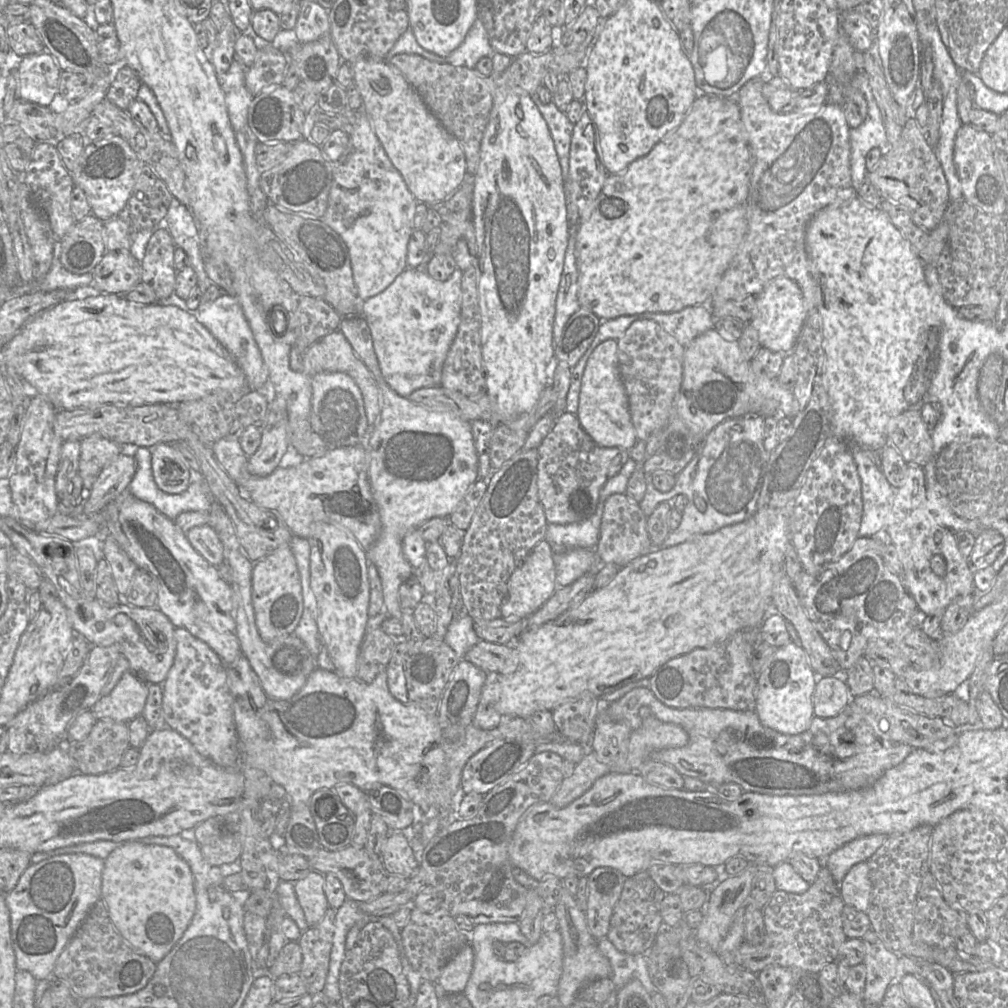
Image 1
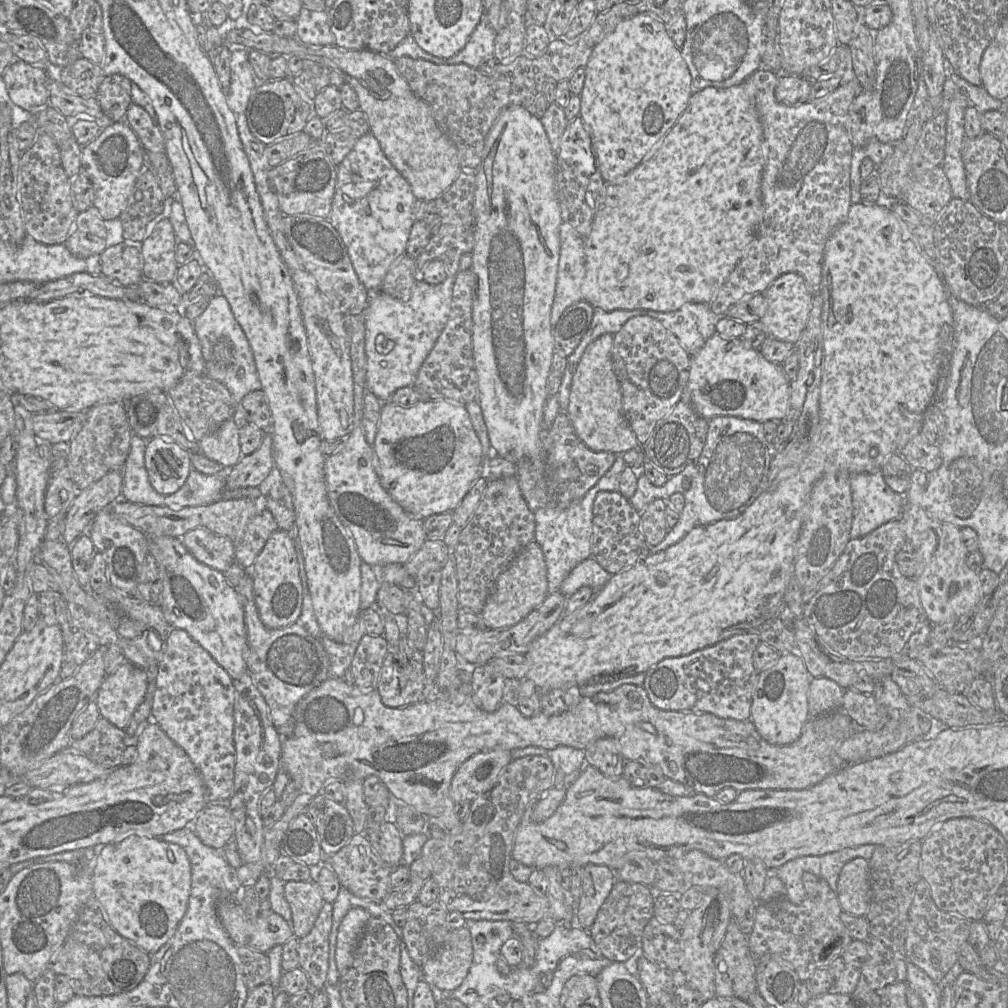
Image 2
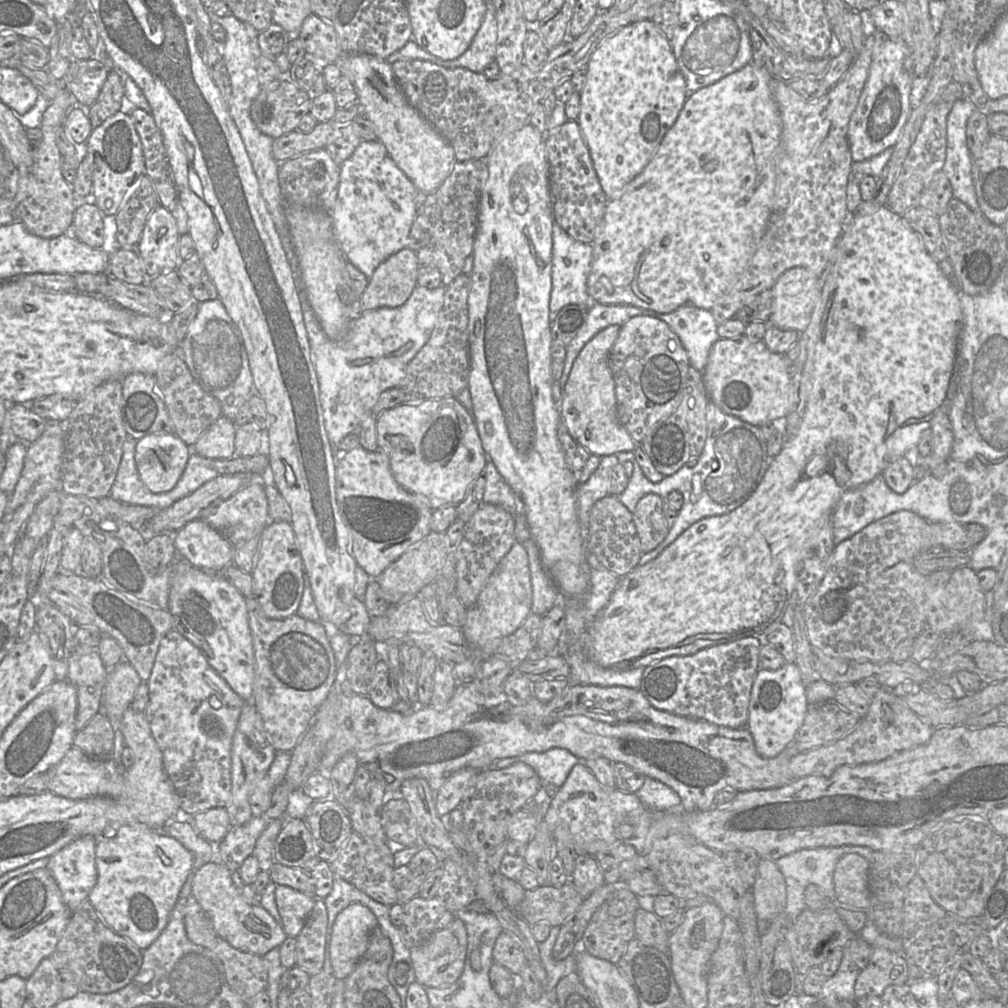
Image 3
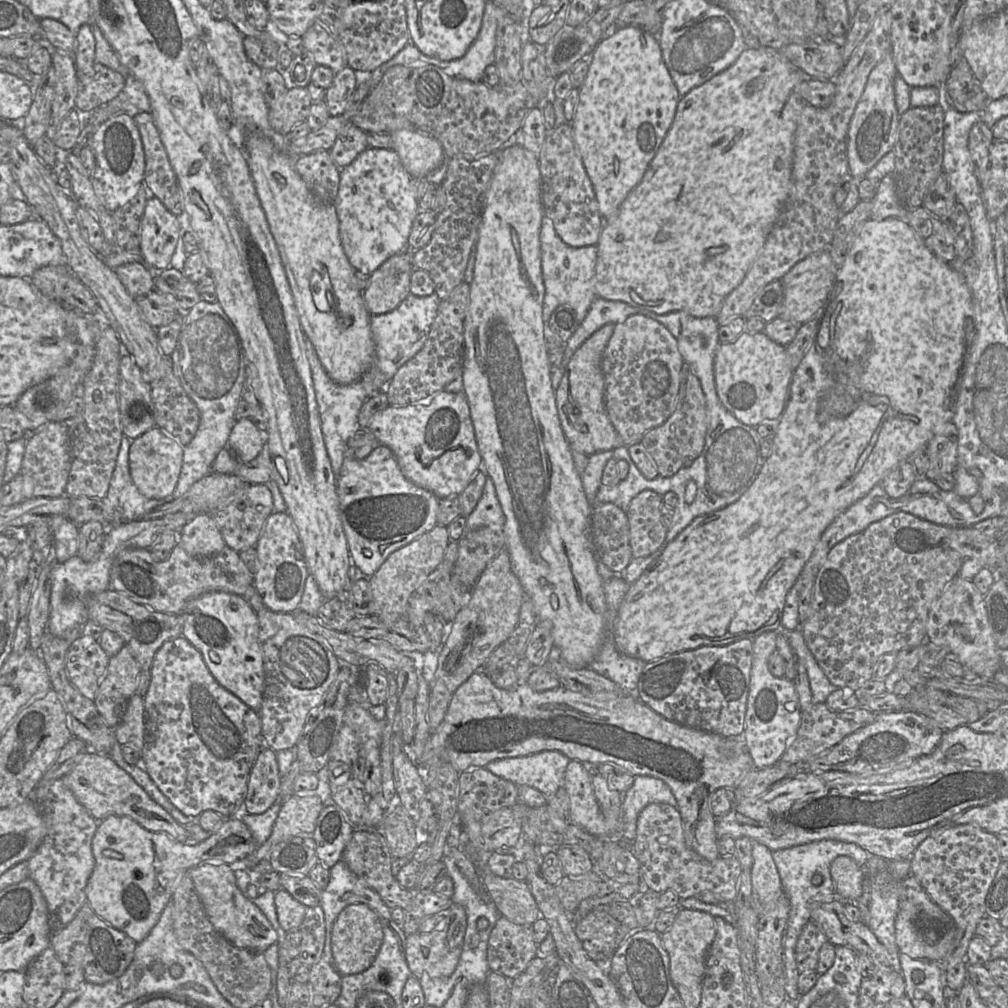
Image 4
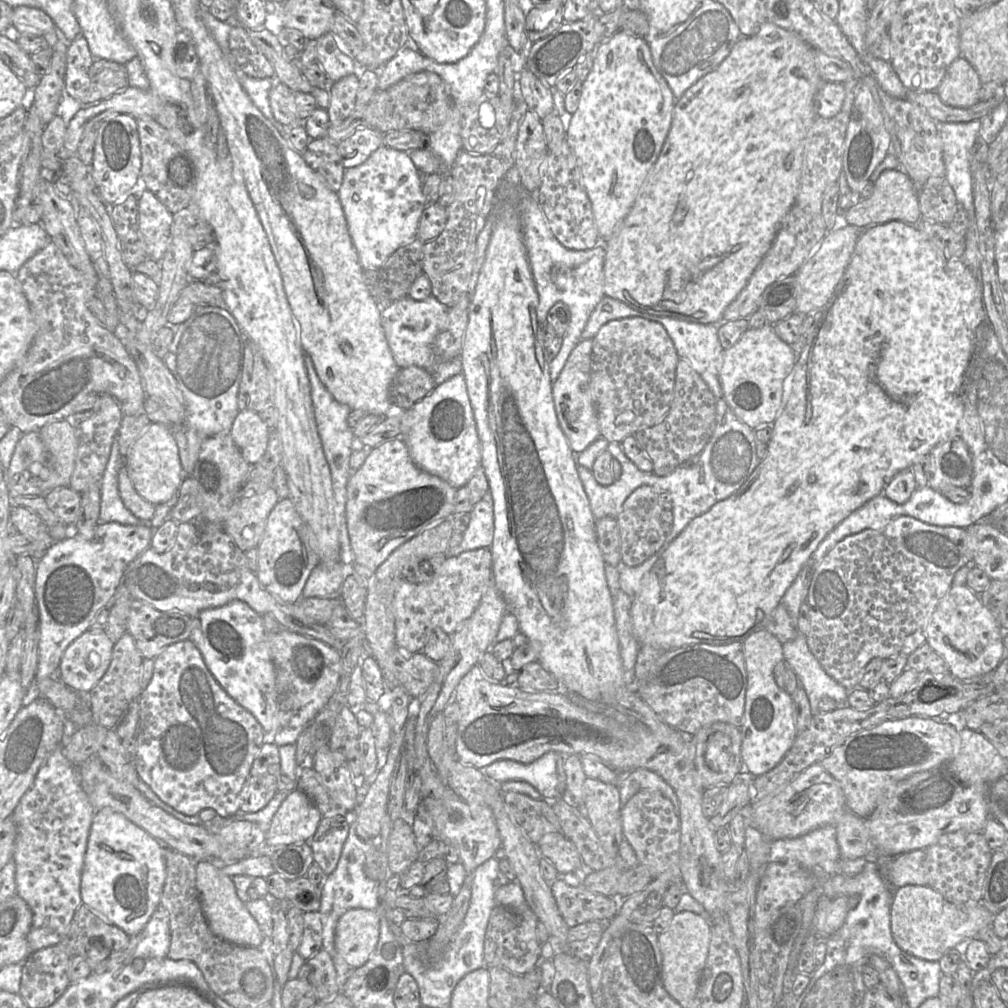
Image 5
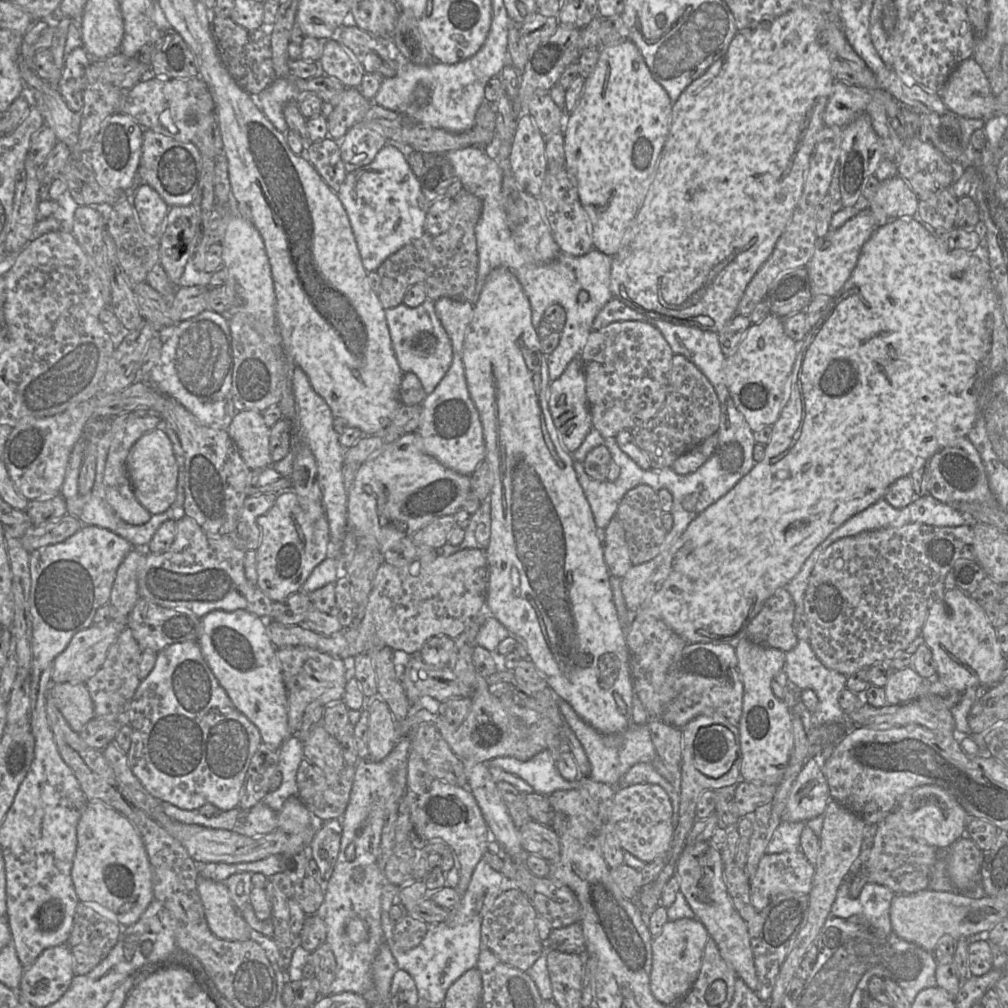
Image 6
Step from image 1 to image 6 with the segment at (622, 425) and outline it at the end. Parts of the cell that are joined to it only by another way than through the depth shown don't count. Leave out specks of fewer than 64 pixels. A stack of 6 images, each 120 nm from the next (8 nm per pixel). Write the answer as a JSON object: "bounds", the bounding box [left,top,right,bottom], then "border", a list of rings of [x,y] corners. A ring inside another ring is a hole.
{"bounds":[548,356,592,453],"border":[[[580,356],[569,362],[564,372],[548,387],[548,406],[563,447],[573,453],[592,428],[592,419],[585,390],[585,375]]]}

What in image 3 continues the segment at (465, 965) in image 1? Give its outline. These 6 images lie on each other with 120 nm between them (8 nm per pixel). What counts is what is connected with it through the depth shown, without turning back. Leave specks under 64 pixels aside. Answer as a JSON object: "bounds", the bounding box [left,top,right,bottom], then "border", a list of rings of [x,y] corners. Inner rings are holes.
{"bounds":[410,917,467,988],"border":[[[456,917],[448,927],[437,930],[426,942],[410,949],[416,981],[433,988],[446,988],[455,983],[463,973],[467,947],[466,926]]]}

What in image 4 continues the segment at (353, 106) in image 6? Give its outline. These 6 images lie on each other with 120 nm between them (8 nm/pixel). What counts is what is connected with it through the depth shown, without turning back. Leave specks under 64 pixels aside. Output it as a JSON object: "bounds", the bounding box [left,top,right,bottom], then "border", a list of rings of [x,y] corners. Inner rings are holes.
{"bounds":[326,66,360,116],"border":[[[349,66],[335,74],[332,84],[326,89],[326,104],[330,116],[342,115],[353,95],[358,83],[360,74]]]}

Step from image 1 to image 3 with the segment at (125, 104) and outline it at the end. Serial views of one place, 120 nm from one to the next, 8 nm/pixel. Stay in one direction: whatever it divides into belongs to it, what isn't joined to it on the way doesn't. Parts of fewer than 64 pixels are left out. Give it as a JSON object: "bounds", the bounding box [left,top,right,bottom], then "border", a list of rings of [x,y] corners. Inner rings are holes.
{"bounds":[85,68,130,129],"border":[[[117,68],[109,70],[96,101],[89,108],[85,108],[93,129],[98,128],[106,119],[120,110],[130,111],[130,106],[124,107],[125,76],[127,75],[120,73]]]}

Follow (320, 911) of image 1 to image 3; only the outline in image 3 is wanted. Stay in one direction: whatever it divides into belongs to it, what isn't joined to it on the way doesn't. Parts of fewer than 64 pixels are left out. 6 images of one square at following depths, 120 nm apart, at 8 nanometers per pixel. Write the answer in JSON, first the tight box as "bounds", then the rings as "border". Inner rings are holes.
{"bounds":[276,886,316,938],"border":[[[276,886],[276,905],[282,918],[282,928],[287,937],[297,938],[316,899],[315,896],[307,895],[288,886]]]}

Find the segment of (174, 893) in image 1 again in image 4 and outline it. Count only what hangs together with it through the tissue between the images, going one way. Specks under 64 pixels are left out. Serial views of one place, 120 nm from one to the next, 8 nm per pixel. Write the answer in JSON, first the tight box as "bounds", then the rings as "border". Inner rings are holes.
{"bounds":[86,815,257,943],"border":[[[241,815],[225,818],[216,831],[199,843],[181,843],[166,833],[149,831],[128,816],[109,816],[98,822],[92,839],[95,866],[86,886],[87,903],[106,923],[140,943],[157,924],[184,874],[202,863],[233,864],[250,856],[257,847]]]}

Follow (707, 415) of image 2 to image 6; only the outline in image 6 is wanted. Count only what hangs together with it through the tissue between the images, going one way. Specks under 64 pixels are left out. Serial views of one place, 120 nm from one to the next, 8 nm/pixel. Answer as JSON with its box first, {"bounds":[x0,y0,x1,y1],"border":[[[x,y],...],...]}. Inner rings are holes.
{"bounds":[724,314,798,432],"border":[[[769,314],[759,323],[751,324],[736,350],[727,356],[724,373],[727,387],[736,408],[754,432],[772,426],[778,419],[784,394],[784,386],[792,372],[798,344],[788,337],[783,319]]]}

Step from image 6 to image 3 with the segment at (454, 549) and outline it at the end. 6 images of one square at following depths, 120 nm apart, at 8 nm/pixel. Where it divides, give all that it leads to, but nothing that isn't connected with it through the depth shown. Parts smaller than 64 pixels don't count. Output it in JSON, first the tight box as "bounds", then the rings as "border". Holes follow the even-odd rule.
{"bounds":[482,460,518,518],"border":[[[488,460],[483,475],[485,477],[485,488],[482,502],[500,506],[515,518],[515,502],[517,502],[518,496],[506,483],[492,461]]]}

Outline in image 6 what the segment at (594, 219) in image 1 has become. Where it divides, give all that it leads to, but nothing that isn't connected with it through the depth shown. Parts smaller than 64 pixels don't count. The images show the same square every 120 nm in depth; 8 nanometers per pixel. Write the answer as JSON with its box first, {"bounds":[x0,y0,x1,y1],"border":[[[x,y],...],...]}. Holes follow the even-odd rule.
{"bounds":[610,3,835,333],"border":[[[808,3],[771,21],[761,21],[754,30],[737,32],[726,53],[683,91],[673,105],[671,130],[644,204],[628,228],[620,249],[612,258],[610,290],[614,298],[650,318],[695,326],[715,333],[730,322],[749,281],[769,257],[790,220],[802,193],[814,143],[825,126],[823,111],[835,82],[831,75],[831,58],[817,41],[818,27],[824,25],[826,19],[827,15],[815,4]]]}

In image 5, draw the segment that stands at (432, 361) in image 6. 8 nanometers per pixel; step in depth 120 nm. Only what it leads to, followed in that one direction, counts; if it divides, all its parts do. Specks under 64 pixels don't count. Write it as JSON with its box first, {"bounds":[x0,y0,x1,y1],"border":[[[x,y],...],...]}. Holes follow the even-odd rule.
{"bounds":[380,295,462,383],"border":[[[430,295],[424,300],[416,301],[408,296],[380,305],[382,307],[381,323],[392,352],[394,361],[399,369],[417,366],[431,372],[436,383],[443,383],[451,377],[462,373],[460,358],[447,362],[438,362],[434,356],[434,342],[444,324],[449,307],[440,303]]]}

